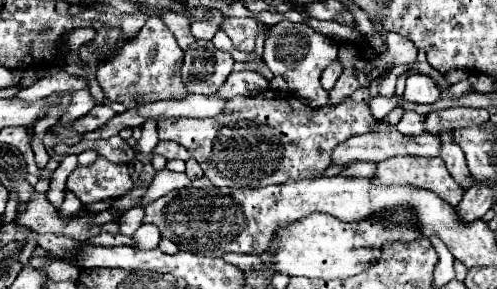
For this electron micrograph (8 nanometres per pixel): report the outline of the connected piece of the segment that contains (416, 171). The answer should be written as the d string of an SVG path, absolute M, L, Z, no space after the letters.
M391 157L379 163L373 179L379 179L379 183L399 183L429 189L453 207L463 197L463 187L447 171L441 157Z

